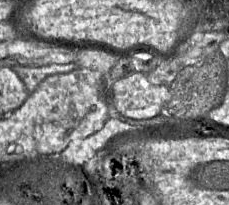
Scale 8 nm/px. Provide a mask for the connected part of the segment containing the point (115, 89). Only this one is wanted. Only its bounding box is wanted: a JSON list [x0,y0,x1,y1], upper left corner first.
[110,73,171,120]

